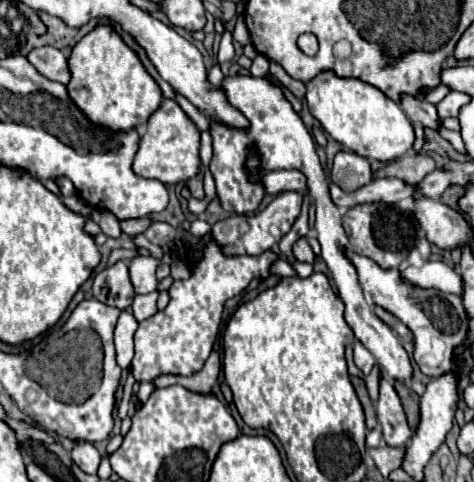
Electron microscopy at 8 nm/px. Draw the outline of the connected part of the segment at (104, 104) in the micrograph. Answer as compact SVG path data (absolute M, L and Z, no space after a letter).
M98 25L72 47L68 69L70 83L66 89L74 105L88 121L110 131L122 133L144 125L162 103L162 91L156 81L146 73L136 53L108 25Z

